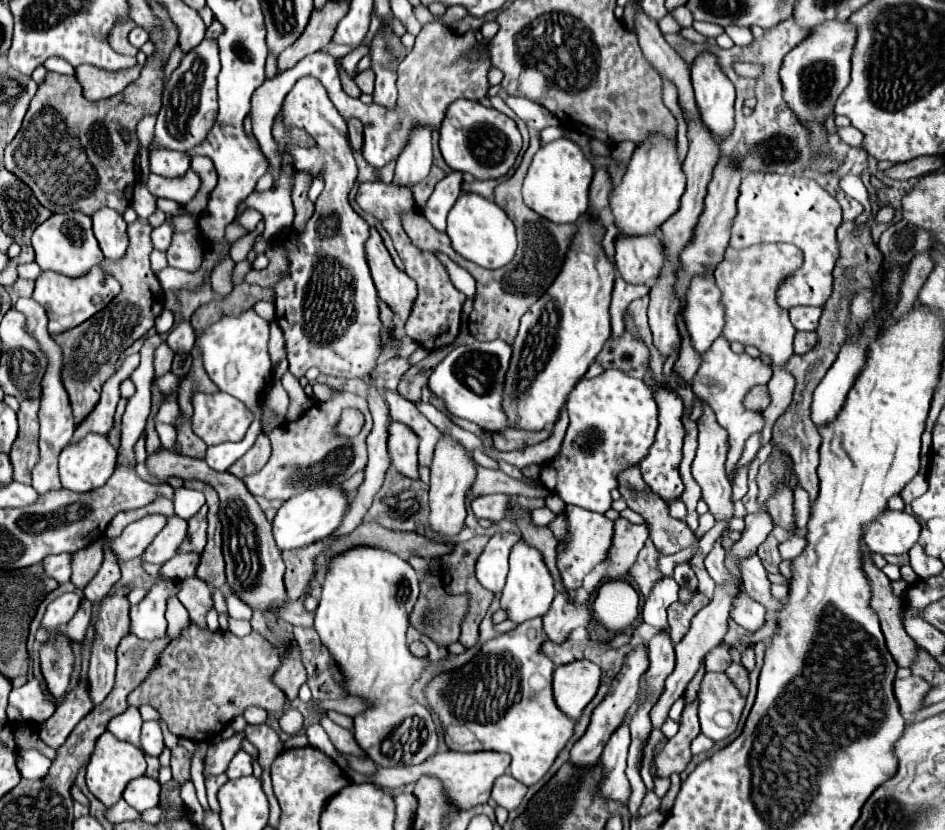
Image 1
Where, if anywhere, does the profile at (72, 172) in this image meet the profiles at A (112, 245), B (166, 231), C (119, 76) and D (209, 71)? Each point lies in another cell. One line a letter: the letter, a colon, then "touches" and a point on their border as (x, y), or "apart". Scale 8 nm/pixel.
A: touches (110, 208)
B: apart
C: touches (108, 97)
D: touches (160, 97)

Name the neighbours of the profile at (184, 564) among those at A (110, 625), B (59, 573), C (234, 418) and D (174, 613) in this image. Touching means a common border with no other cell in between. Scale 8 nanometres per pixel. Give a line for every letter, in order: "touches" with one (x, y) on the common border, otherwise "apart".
A: apart
B: apart
C: apart
D: apart

